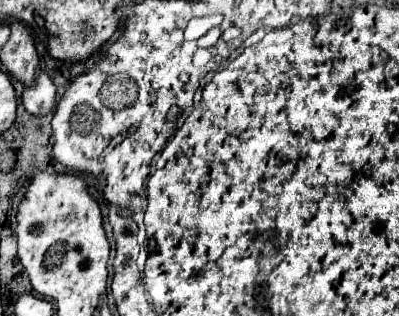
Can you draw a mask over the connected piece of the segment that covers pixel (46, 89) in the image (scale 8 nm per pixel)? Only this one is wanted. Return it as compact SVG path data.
M40 71L36 75L34 83L26 85L26 89L22 93L22 105L32 115L44 115L44 113L52 111L54 95L56 95L54 83L50 81L50 77L44 71Z

